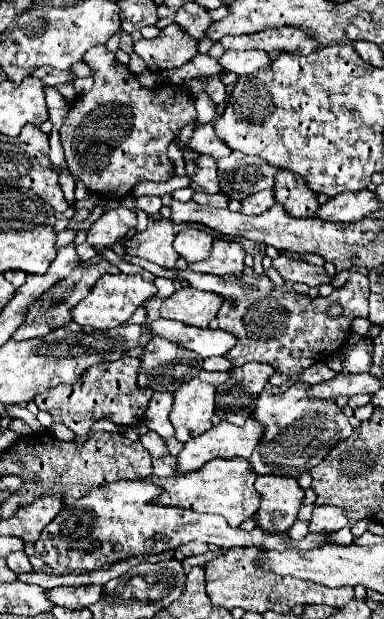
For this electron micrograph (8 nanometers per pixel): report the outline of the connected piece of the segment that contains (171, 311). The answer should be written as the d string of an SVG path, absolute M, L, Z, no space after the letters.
M183 288L171 294L169 298L151 298L145 302L145 310L147 310L145 328L149 328L149 320L161 316L181 320L197 328L207 328L209 322L217 316L221 304L223 298L219 294L203 292L195 288Z

